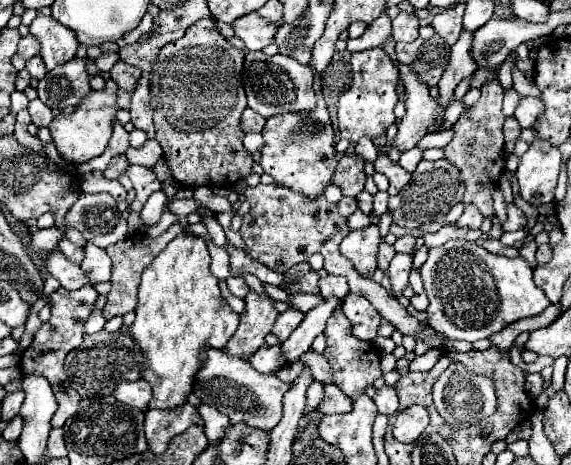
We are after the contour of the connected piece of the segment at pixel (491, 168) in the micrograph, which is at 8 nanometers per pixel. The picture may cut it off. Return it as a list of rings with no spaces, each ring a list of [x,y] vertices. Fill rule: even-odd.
[[[495,78],[487,80],[481,88],[479,102],[471,106],[471,110],[455,122],[453,126],[455,138],[445,146],[445,158],[461,170],[461,176],[465,182],[463,202],[469,204],[465,206],[465,212],[461,214],[461,218],[453,224],[457,228],[477,230],[483,222],[483,216],[491,218],[495,214],[491,192],[499,186],[499,176],[505,170],[505,160],[507,160],[503,150],[503,134],[501,134],[501,126],[505,120],[501,112],[501,104],[503,104],[503,86]]]

